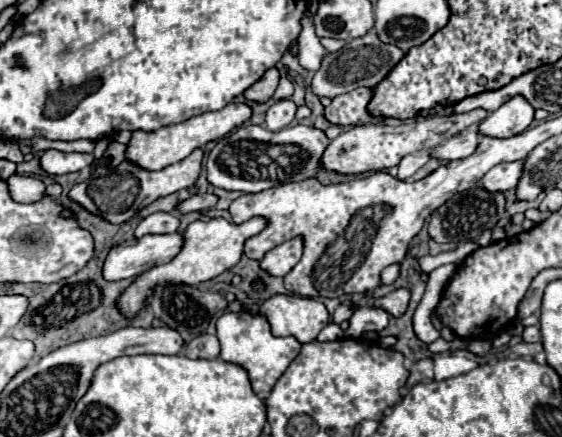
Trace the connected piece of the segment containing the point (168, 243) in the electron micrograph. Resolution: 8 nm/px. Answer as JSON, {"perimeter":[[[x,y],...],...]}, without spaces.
{"perimeter":[[[150,234],[136,244],[114,246],[104,262],[102,276],[108,282],[136,278],[142,272],[170,262],[182,248],[182,234]]]}

